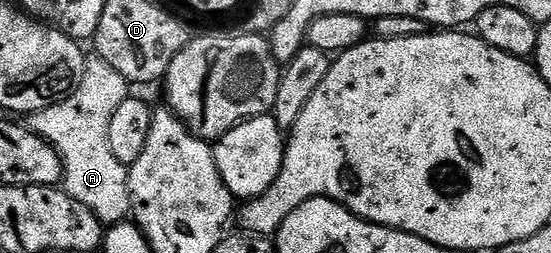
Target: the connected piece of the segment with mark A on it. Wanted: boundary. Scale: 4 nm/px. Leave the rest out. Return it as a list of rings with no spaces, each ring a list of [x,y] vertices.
[[[97,55],[87,57],[82,81],[70,96],[53,107],[30,114],[25,124],[57,150],[63,160],[62,188],[77,203],[85,203],[93,215],[110,227],[131,217],[131,192],[127,189],[128,166],[115,154],[109,135],[113,112],[130,96],[130,84]]]

